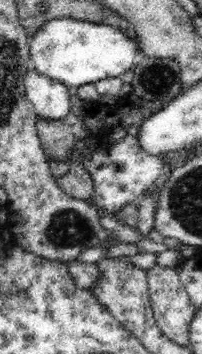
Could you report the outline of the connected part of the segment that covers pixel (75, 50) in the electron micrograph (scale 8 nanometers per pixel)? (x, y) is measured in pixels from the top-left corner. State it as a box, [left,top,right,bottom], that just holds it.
[29,17,141,87]

